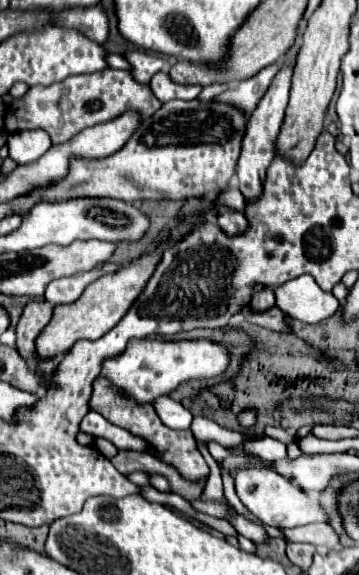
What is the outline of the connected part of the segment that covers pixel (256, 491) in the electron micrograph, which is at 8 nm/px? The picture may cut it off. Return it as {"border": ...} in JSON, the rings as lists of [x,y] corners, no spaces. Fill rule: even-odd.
{"border":[[[240,470],[234,474],[236,494],[240,502],[252,512],[260,522],[274,528],[296,528],[310,522],[326,522],[326,514],[320,508],[318,500],[310,498],[298,486],[290,484],[286,478],[278,476],[272,470]]]}

